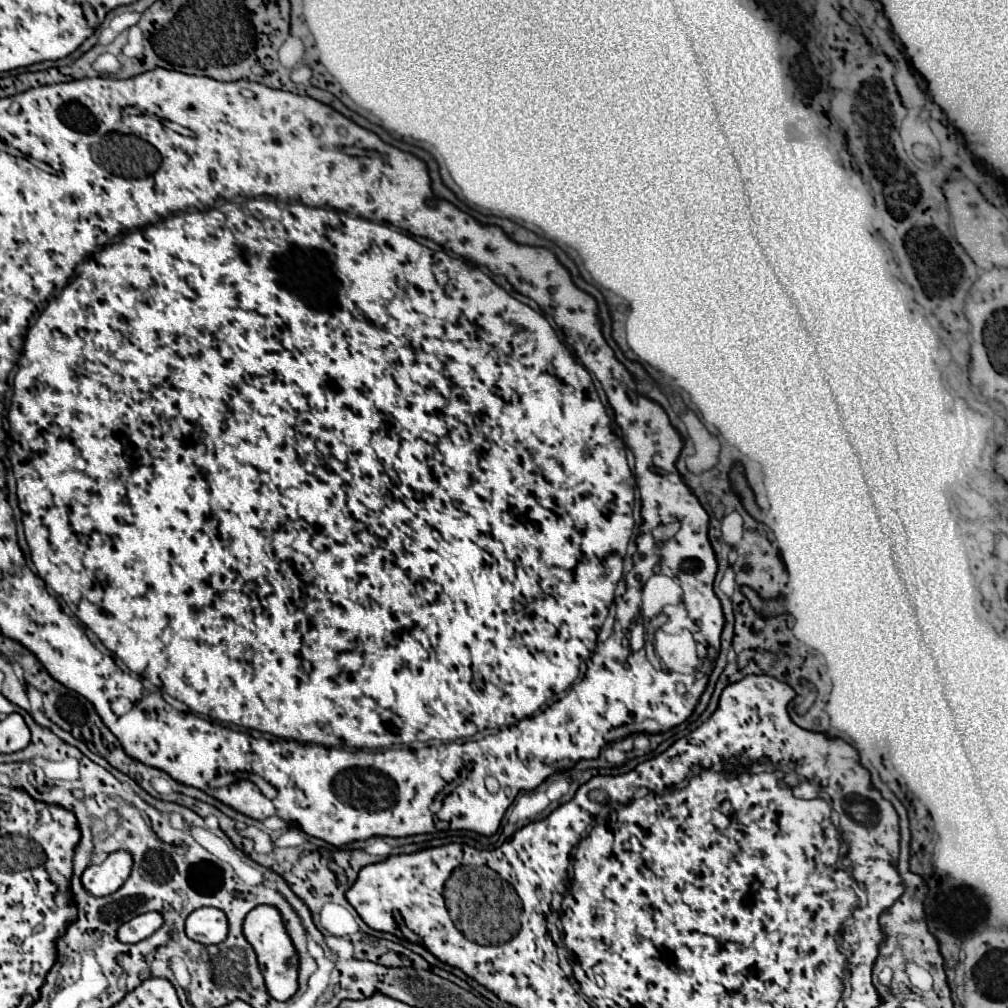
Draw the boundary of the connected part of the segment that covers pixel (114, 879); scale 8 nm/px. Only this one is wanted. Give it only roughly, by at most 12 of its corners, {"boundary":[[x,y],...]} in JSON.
{"boundary":[[113,852],[89,866],[81,884],[93,896],[109,896],[127,880],[133,860]]}

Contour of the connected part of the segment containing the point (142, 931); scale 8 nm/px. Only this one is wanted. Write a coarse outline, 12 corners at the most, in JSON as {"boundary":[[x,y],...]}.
{"boundary":[[159,912],[135,916],[119,926],[117,940],[135,944],[161,924]]}

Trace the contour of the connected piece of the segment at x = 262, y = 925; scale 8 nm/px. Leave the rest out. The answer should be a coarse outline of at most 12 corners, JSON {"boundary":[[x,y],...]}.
{"boundary":[[253,908],[243,936],[257,954],[267,994],[297,992],[299,958],[281,916]]}

